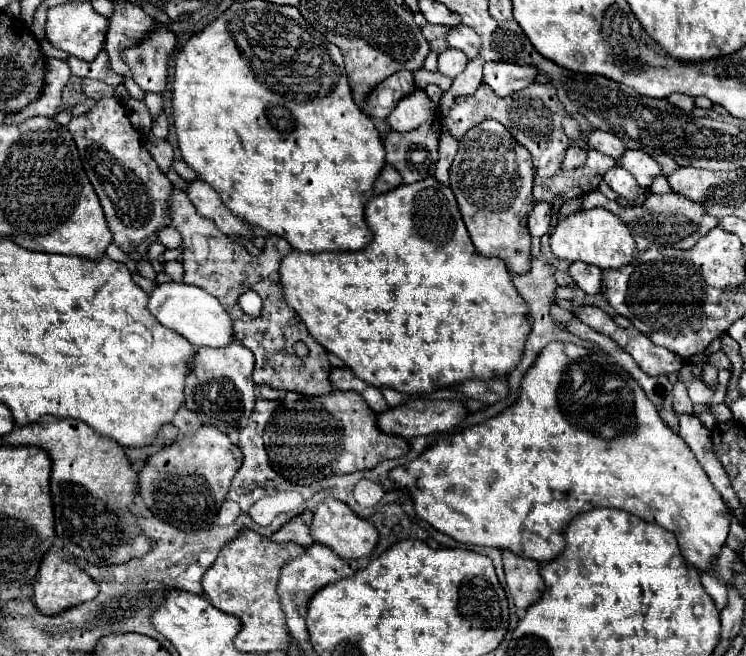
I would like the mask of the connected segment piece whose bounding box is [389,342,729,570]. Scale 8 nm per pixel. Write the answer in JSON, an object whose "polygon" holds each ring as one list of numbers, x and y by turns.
{"polygon":[[551,342,547,344,541,354,537,356,535,364,523,374,521,378,521,388,519,388,519,398,513,406,505,408,501,414,497,414,495,418,485,420,483,424,475,424,470,428,455,434,442,435,435,444,431,444,427,450,423,450,419,454,417,460,405,464,403,468,393,468,389,470,389,480,393,480,399,486,405,486,411,496,413,496,413,506,419,518,423,518,425,522,429,522,433,528,437,528,439,532,451,536,457,542,463,544,477,544,477,546,495,546,495,548,507,548,523,558,531,558,537,560,541,564,549,562,555,558,555,554,559,554,565,548,565,540,563,540,563,528,569,524,569,520,575,514,599,508,599,506,607,506,607,508,619,508,625,512,631,512,635,516,639,516,645,522,653,522,663,526,665,530,673,532,679,548,683,552,683,558,687,562,691,562,693,566,697,566,699,570,707,570,711,568,711,560,715,554,719,554,721,546,727,540,729,534,729,514,727,514,727,504,723,502,721,494,713,488,713,484,709,482,705,470,699,466,699,462,695,460,693,452,689,450,689,446,671,430,663,424,663,420,657,414,657,408,653,406,653,402,645,396,643,388,619,366,611,364,601,352,595,350,587,350,583,346,577,344,565,344,565,342]]}

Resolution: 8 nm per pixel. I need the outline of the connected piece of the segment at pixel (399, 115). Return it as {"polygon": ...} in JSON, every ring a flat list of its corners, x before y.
{"polygon":[[415,90,397,104,397,108,387,118,387,124,397,132,409,132,419,128,429,118,433,118,433,114,435,114,435,104,423,90]]}

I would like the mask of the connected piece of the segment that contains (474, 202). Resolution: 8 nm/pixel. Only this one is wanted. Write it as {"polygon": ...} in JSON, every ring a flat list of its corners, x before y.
{"polygon":[[485,120,471,128,459,142,449,174,451,190,455,192,477,252,505,260,507,270,513,274,525,274,531,264,527,214,533,210,533,164,527,148,523,148,503,124]]}

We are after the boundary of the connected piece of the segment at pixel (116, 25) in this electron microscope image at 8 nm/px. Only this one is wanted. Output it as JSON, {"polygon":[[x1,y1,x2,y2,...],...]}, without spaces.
{"polygon":[[115,2,115,10,107,20,109,30,105,36,105,50,109,54,113,72,125,76,127,78,125,82,131,82,129,70,121,60,121,48,139,42,139,38,151,30,155,20,131,2]]}

